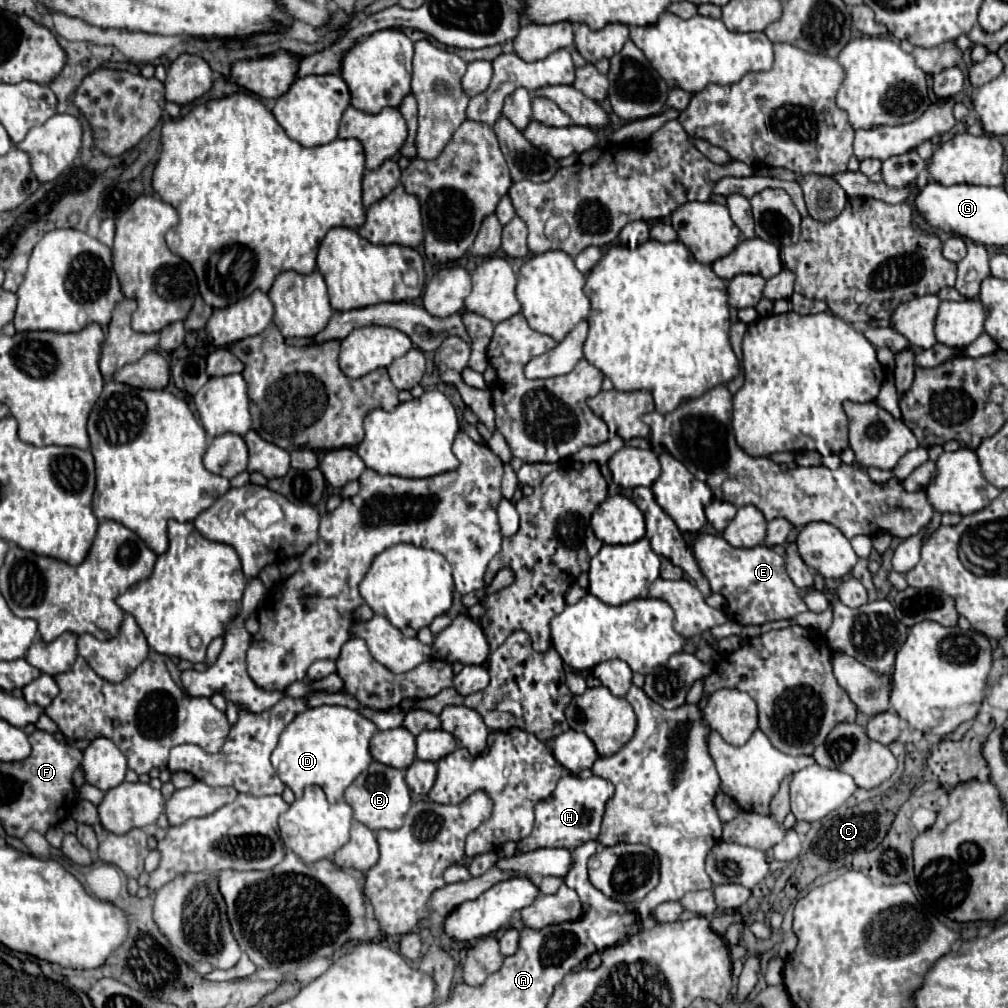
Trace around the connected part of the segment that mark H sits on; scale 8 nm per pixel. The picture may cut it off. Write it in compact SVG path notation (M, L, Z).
M563 776L557 788L551 792L547 800L541 800L535 806L535 826L533 832L517 842L519 852L531 852L539 848L569 848L575 850L577 846L585 844L587 840L595 840L599 836L601 818L605 802L613 796L613 784L599 778L577 778L577 776Z

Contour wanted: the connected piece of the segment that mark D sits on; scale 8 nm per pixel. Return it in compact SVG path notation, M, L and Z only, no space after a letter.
M319 706L299 714L281 734L279 744L271 756L273 768L299 798L305 786L317 784L325 788L329 802L339 802L347 786L373 762L369 754L369 740L375 734L375 724L359 712L345 706Z

